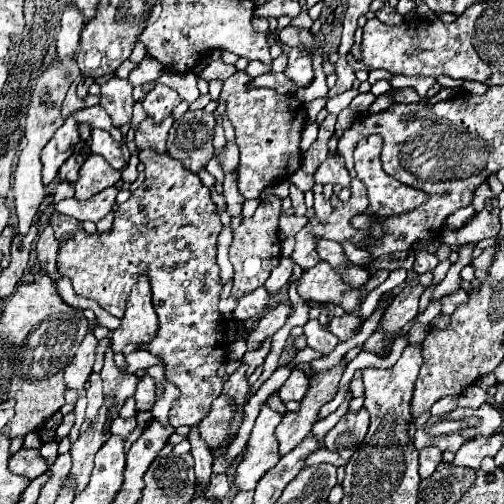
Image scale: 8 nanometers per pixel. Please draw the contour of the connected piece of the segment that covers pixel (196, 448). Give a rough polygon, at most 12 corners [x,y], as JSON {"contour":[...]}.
{"contour":[[191,427],[189,443],[195,459],[195,477],[201,497],[207,499],[213,455]]}

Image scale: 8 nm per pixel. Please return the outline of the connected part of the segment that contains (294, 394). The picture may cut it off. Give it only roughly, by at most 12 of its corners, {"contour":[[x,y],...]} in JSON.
{"contour":[[293,369],[279,397],[283,403],[301,401],[309,389],[307,375]]}

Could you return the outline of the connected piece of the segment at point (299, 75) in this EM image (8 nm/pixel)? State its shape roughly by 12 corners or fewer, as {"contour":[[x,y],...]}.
{"contour":[[291,49],[283,71],[297,87],[313,79],[311,57]]}

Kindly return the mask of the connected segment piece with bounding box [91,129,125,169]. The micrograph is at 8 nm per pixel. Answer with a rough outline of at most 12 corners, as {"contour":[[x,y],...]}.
{"contour":[[103,129],[91,131],[91,153],[115,169],[125,163],[121,149]]}

